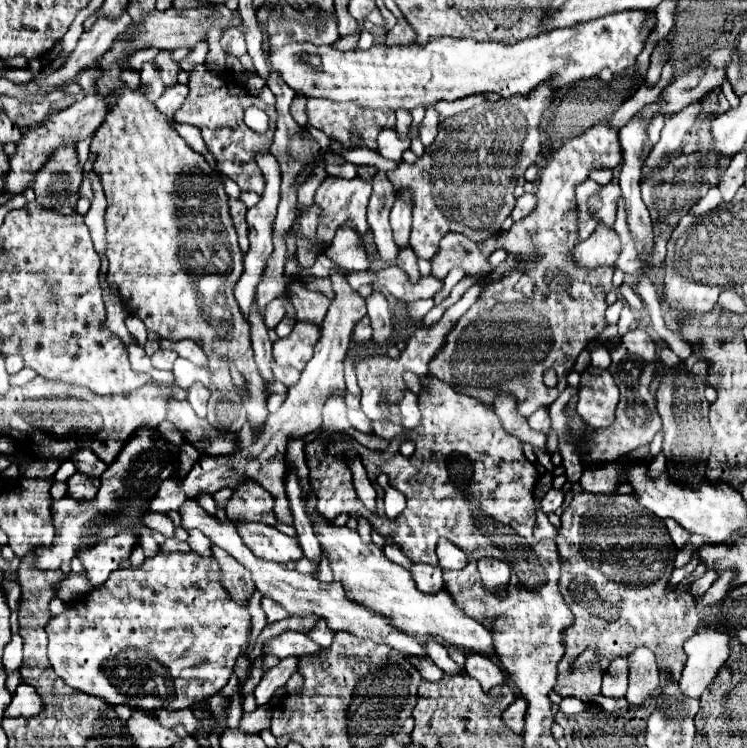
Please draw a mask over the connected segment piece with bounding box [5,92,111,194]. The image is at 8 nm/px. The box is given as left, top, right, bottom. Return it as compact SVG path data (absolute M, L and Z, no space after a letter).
M95 92L87 94L85 98L77 100L75 104L71 104L69 108L51 114L47 120L43 120L39 126L27 128L21 136L21 140L17 142L17 150L11 156L11 170L5 176L7 182L7 192L9 194L21 194L27 184L33 180L35 172L49 160L49 156L63 144L67 144L69 140L83 140L87 136L91 136L91 132L95 132L95 128L99 128L99 124L103 124L103 116L107 116L107 108L111 108L111 98L107 100L99 100L99 96L95 96Z

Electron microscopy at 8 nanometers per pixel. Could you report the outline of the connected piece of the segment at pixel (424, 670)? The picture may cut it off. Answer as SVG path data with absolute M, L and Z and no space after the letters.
M407 658L407 662L411 662L411 664L419 670L419 674L421 674L425 680L429 680L429 682L437 682L439 678L443 678L443 670L441 670L441 668L437 668L437 666L433 664L433 660L431 660L431 658L427 658L427 660Z

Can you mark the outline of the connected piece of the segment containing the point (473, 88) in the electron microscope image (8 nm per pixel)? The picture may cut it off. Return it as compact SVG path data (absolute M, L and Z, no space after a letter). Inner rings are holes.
M623 10L601 16L591 22L575 24L571 28L557 28L535 38L527 38L513 46L505 46L499 42L475 42L475 40L457 40L457 38L435 38L427 46L385 46L375 44L369 50L349 50L339 52L331 46L313 46L309 42L291 42L281 48L271 48L271 64L281 72L283 80L289 88L307 98L327 98L333 102L355 102L359 106L369 108L389 108L389 110L413 110L417 106L427 108L439 100L457 100L473 94L489 94L495 92L501 98L509 98L515 94L529 94L541 84L551 84L551 88L563 88L575 84L579 80L587 80L597 76L605 66L611 68L613 74L621 74L627 66L635 64L639 52L645 46L645 36L657 24L657 16L649 10ZM301 54L315 54L323 60L323 72L313 70L309 64L299 62Z

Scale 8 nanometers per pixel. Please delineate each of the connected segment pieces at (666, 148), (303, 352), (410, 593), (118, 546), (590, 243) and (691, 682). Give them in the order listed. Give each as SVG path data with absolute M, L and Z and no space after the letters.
M691 104L691 106L683 108L683 112L677 112L677 114L665 118L665 126L661 130L661 140L649 154L645 168L643 168L643 176L649 176L651 170L657 168L671 154L675 156L681 152L683 136L693 128L693 122L701 112L703 112L703 104Z
M297 322L293 326L293 332L277 340L273 344L273 358L279 366L291 366L297 370L303 370L305 364L311 358L311 350L319 340L321 328L313 322Z
M307 508L307 516L315 528L315 536L319 538L321 548L329 556L333 576L343 584L349 600L371 608L371 612L387 616L391 624L395 624L395 628L403 628L403 632L411 632L411 636L437 636L445 646L491 654L493 644L489 630L477 620L469 618L463 610L459 610L449 592L419 592L415 582L411 580L411 574L403 566L387 560L379 546L375 546L373 542L365 544L361 536L347 526L333 526L331 520L317 512L317 508Z
M119 532L113 538L107 538L105 542L79 550L79 560L83 562L87 580L99 588L107 582L109 574L113 570L119 570L121 560L131 556L131 550L137 546L137 536L133 532Z
M603 224L595 228L589 240L581 242L572 250L575 264L581 268L599 268L599 266L613 266L621 252L621 240L613 230L607 230Z
M719 624L699 626L695 636L689 638L683 648L687 662L679 686L687 696L699 698L729 656L729 636L719 630Z

